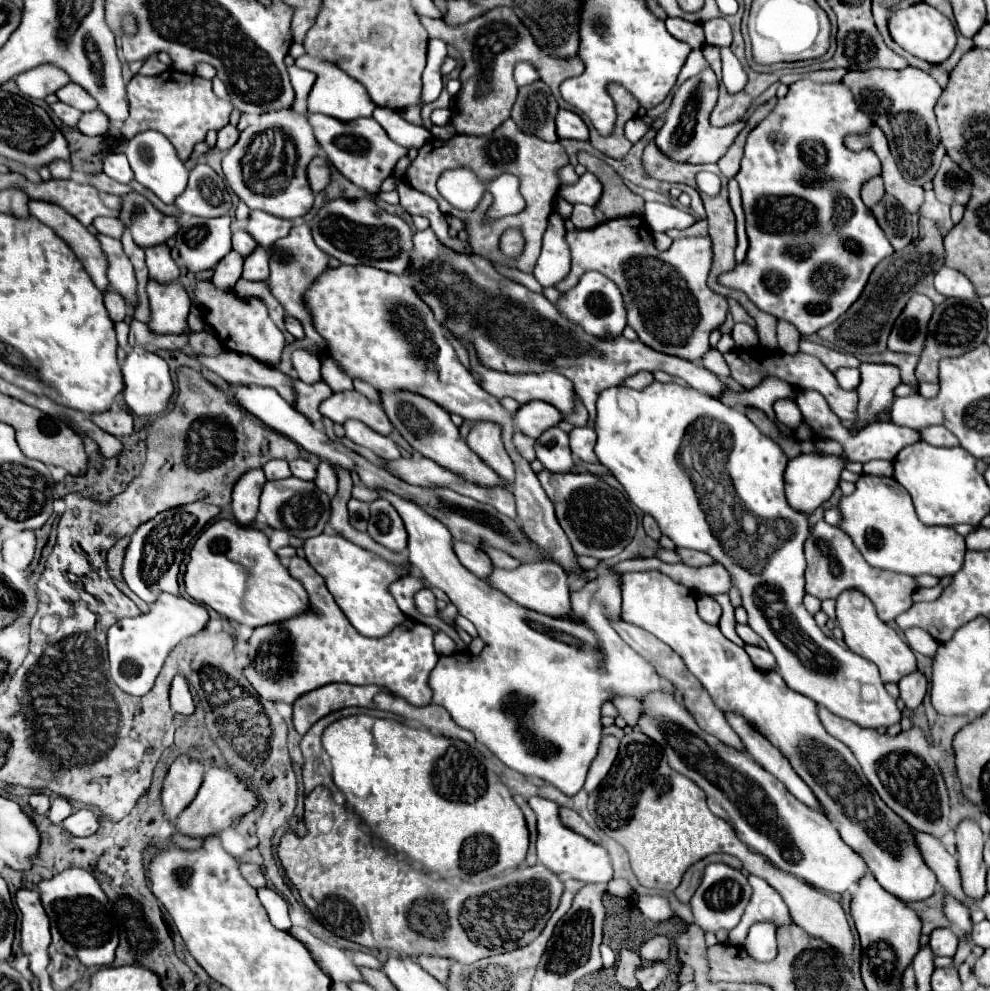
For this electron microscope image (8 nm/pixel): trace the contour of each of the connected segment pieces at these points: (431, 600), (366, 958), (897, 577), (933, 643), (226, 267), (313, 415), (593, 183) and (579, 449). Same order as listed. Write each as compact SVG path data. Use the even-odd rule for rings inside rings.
M429 588L419 590L419 592L415 594L415 598L421 598L421 600L419 600L419 604L421 604L421 614L425 614L425 616L433 616L433 614L437 614L435 596L433 596L433 592L431 592Z
M349 950L349 952L351 952L351 956L353 956L353 962L355 962L357 968L361 968L361 966L381 968L381 962L379 962L375 956L371 956L371 954L367 954L367 952L357 952L357 950Z
M825 520L817 522L805 542L805 558L807 558L807 570L805 570L805 592L819 598L837 598L843 590L857 588L863 594L871 598L871 602L877 608L877 614L881 620L891 622L905 610L913 606L913 594L919 590L919 584L913 576L889 572L889 570L879 570L873 568L865 562L861 552L855 548L855 544L841 532L841 528L827 524Z
M921 628L907 630L905 638L907 638L907 644L911 646L911 650L915 650L919 654L925 654L925 656L933 656L939 648L939 642L929 632L925 632Z
M231 250L215 268L213 274L213 284L217 284L217 288L233 288L235 282L241 278L243 272L243 256L235 250Z
M319 380L313 384L297 382L297 392L301 392L301 414L305 414L305 418L309 418L315 426L319 426L323 420L319 412L319 404L327 400L333 394L333 390L329 388L327 382Z
M585 172L583 176L577 178L575 184L567 184L559 190L559 196L563 200L567 200L569 204L589 204L595 206L597 200L601 198L601 182L597 180L597 176L593 176L591 172Z
M575 428L571 434L571 452L575 456L579 456L583 462L591 462L591 464L597 464L597 456L593 452L595 448L595 442L597 442L597 434L593 428Z

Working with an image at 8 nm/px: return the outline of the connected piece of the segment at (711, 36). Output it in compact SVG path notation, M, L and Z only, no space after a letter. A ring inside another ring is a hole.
M715 18L709 22L703 22L703 30L705 30L705 42L711 46L731 46L731 42L733 42L731 26L725 18Z

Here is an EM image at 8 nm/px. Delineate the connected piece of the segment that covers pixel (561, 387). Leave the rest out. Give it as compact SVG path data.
M465 344L467 352L469 352L469 358L471 358L471 368L475 374L479 374L483 378L481 386L497 396L497 398L503 398L503 396L511 396L515 398L519 404L525 404L529 400L543 400L543 402L549 402L553 404L557 410L561 410L563 414L571 414L573 408L575 408L575 388L573 388L573 382L557 372L543 372L543 374L503 374L503 372L495 372L495 370L489 370L485 366L481 366L477 362L477 356L475 356L475 350L471 344Z

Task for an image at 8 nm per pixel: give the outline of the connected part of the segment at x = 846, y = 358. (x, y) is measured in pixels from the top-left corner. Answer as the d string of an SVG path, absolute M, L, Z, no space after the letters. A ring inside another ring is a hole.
M823 346L823 362L825 362L825 366L827 366L831 372L835 372L835 370L841 368L841 366L853 366L853 368L859 366L859 360L857 360L853 354L837 352L837 350L825 348L825 346Z

